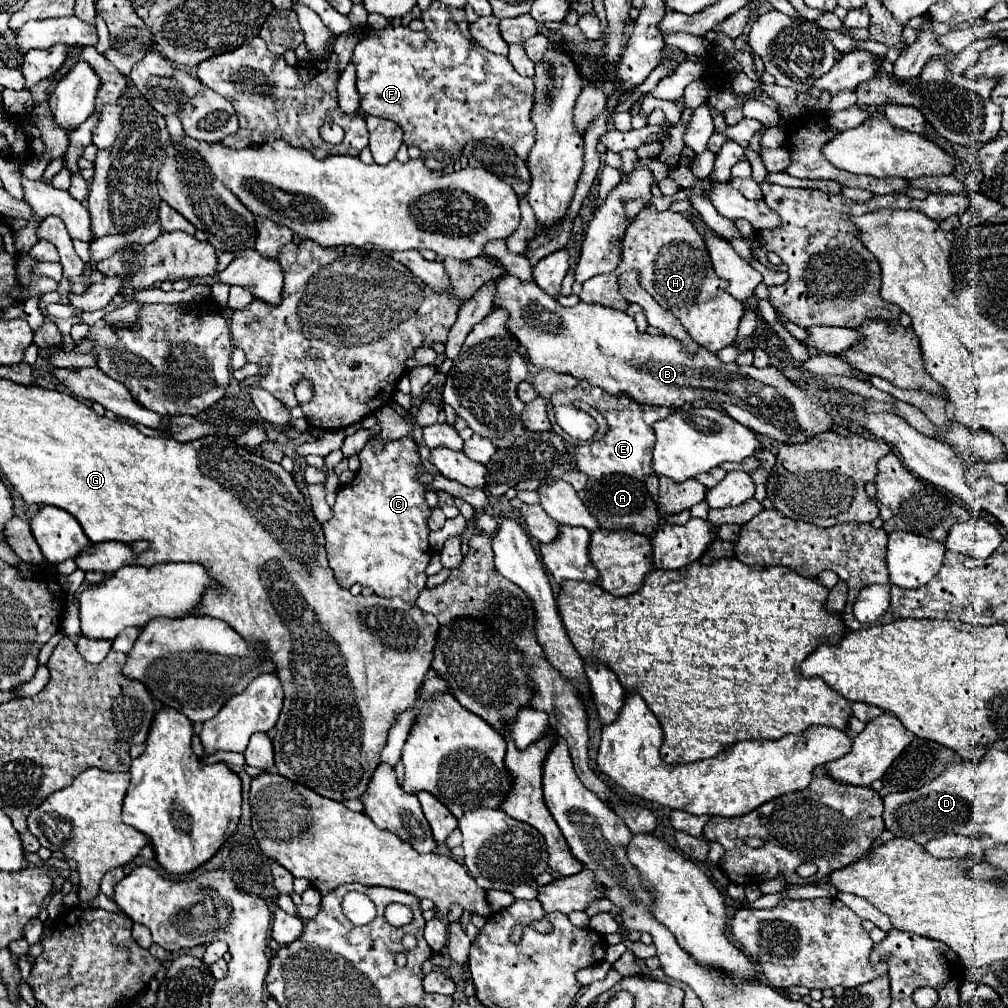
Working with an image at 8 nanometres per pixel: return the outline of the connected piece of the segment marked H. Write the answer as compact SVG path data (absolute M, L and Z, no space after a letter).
M633 221L627 227L625 237L621 241L621 263L617 265L617 269L613 273L603 273L599 277L591 277L589 281L585 281L583 283L583 291L579 293L581 301L585 301L585 303L601 303L601 305L606 307L626 311L630 303L619 293L619 276L623 275L625 271L637 271L641 287L657 303L661 303L663 309L669 309L681 321L681 325L687 329L687 333L699 345L703 345L707 351L717 353L719 349L723 349L723 347L727 347L727 345L731 345L735 341L735 337L737 337L737 325L739 325L739 319L743 315L743 303L739 303L737 299L729 297L729 293L725 293L727 281L721 279L715 273L703 235L697 233L697 229L693 229L691 225L655 227L655 229L649 229L645 233L635 233L635 221Z

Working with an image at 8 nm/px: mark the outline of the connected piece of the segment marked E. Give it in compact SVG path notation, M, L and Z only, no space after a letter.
M595 389L589 391L569 391L573 401L585 401L595 407L607 419L607 433L603 439L589 443L587 447L575 447L577 469L587 473L589 477L601 477L609 473L625 473L629 477L645 479L653 469L649 469L649 457L653 449L653 423L673 413L673 409L655 407L655 405L641 405L629 397L613 397L607 393L597 393Z

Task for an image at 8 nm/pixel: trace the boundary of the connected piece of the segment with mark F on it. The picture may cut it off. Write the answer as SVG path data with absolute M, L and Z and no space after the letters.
M431 1L429 9L421 13L421 21L425 25L423 31L413 31L407 25L367 29L367 39L355 45L351 63L357 69L357 91L361 95L363 111L397 123L403 129L403 141L421 147L423 157L437 149L455 161L467 141L491 137L501 145L511 147L521 159L527 159L529 149L533 147L533 123L529 121L535 89L533 79L521 77L507 57L487 51L472 38L464 9Z

